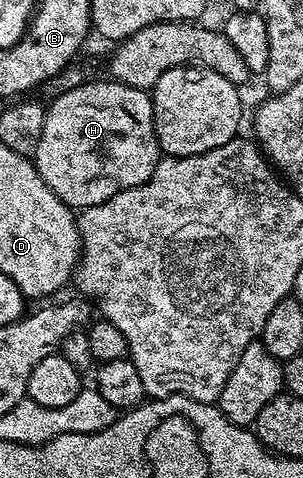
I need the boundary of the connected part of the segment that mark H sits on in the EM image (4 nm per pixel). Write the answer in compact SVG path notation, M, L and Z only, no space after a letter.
M88 80L50 101L35 165L39 176L70 208L103 204L127 188L143 184L159 161L153 127L153 99L123 82Z

